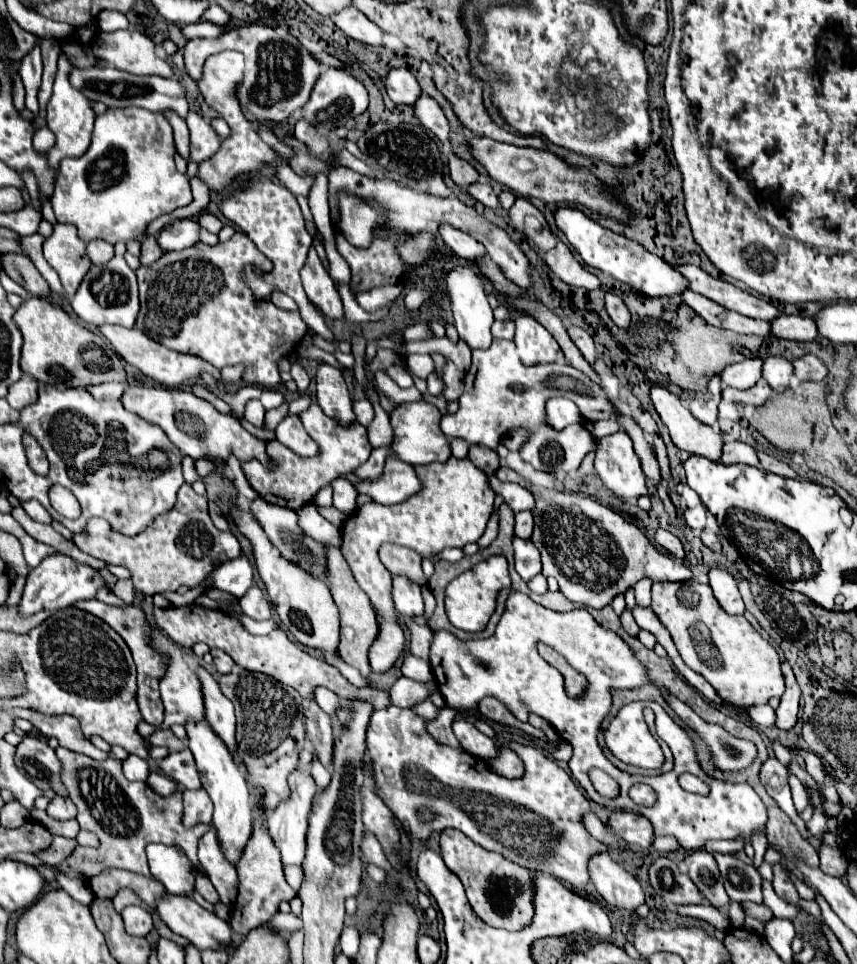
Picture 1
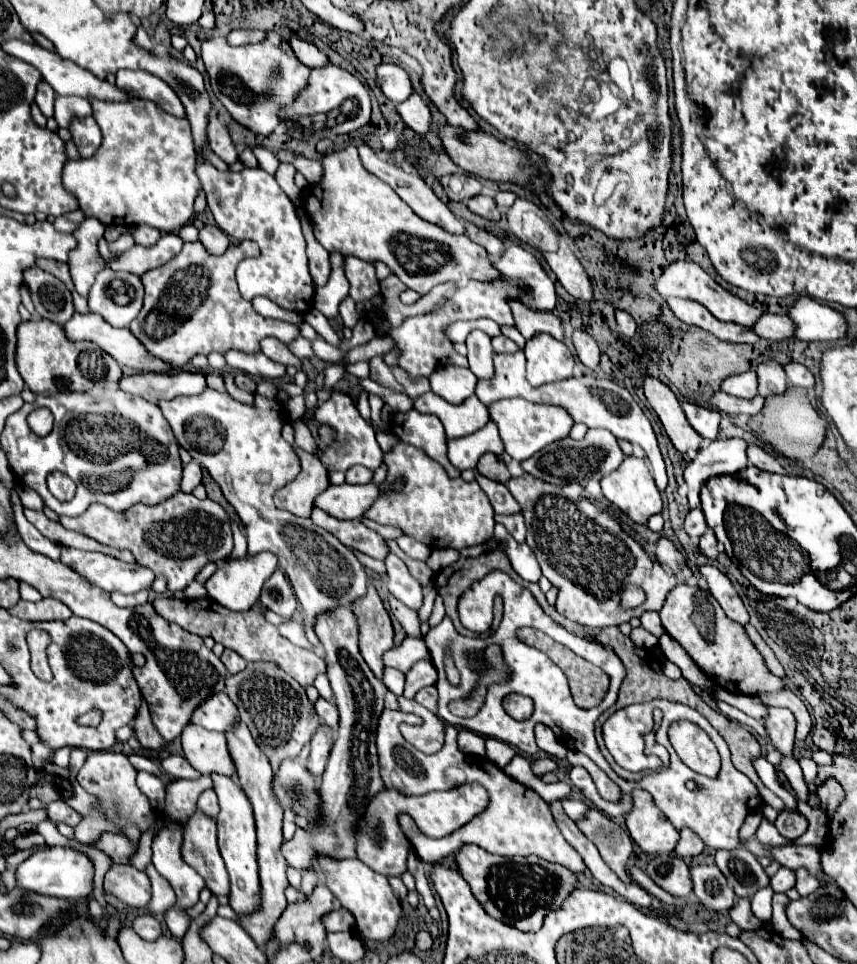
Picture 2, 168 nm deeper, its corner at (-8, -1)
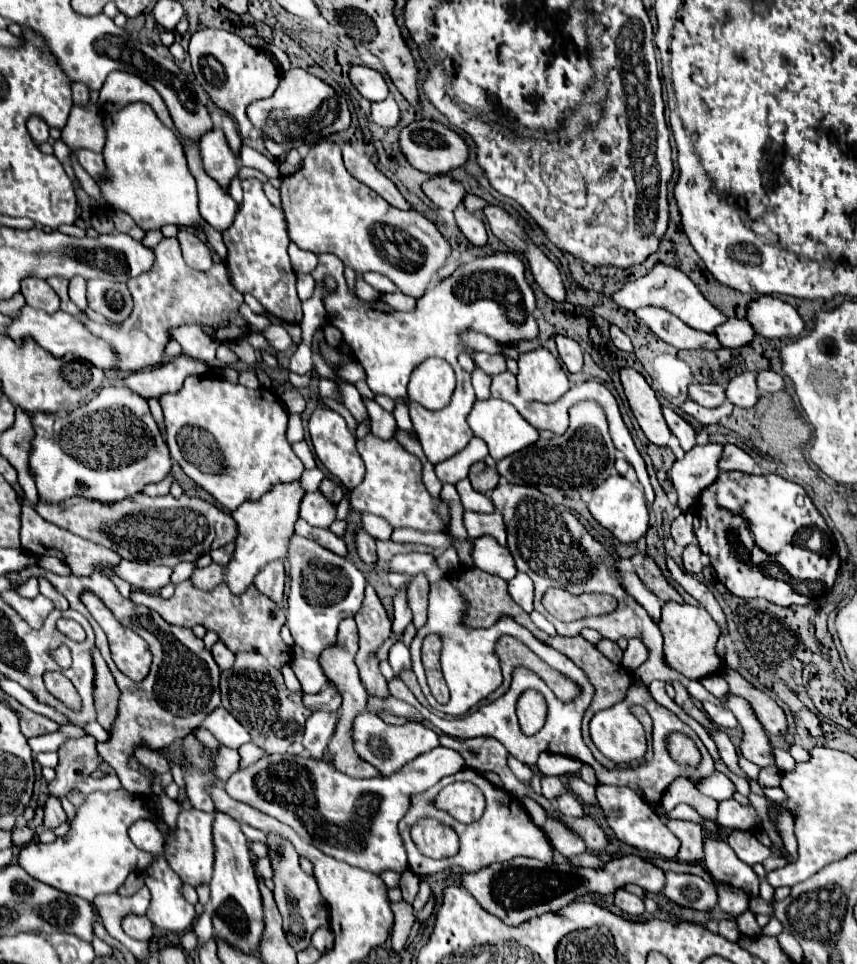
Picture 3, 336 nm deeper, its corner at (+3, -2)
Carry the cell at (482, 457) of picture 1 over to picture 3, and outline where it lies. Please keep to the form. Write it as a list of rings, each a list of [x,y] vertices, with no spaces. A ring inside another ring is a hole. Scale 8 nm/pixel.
[[[476,462],[476,464],[472,464],[468,478],[470,478],[472,486],[478,492],[486,494],[488,490],[494,490],[498,486],[498,478],[500,476],[498,476],[498,472],[494,468],[488,468],[486,462]]]

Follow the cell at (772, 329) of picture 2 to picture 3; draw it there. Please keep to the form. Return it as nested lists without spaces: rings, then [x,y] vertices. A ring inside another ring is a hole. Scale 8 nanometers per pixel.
[[[730,318],[722,328],[716,328],[718,340],[722,340],[722,346],[726,348],[740,348],[754,340],[756,330],[754,326],[744,318]]]

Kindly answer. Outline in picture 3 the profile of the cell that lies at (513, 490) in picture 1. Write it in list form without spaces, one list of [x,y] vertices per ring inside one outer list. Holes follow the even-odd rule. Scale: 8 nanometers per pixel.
[[[468,478],[460,480],[456,484],[456,488],[458,488],[458,494],[460,494],[464,510],[472,510],[472,512],[494,512],[494,504],[492,504],[490,496],[476,492],[472,488],[472,484],[470,484]]]

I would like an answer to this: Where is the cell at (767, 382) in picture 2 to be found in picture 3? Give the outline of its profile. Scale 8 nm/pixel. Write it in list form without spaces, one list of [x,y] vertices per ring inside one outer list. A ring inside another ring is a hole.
[[[746,370],[746,372],[738,374],[736,378],[732,378],[726,386],[728,402],[732,402],[736,406],[744,406],[744,408],[754,406],[760,400],[756,376],[758,376],[756,370]]]

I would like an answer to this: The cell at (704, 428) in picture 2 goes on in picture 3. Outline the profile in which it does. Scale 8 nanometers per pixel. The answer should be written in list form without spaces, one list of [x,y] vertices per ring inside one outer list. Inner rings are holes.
[[[664,408],[664,418],[666,418],[668,428],[680,440],[680,446],[684,450],[690,450],[692,446],[696,446],[696,430],[694,430],[694,426],[690,422],[686,422],[682,416],[678,416],[670,408]]]

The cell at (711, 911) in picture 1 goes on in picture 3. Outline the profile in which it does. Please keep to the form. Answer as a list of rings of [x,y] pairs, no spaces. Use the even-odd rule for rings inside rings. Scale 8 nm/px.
[[[584,852],[582,856],[574,858],[572,862],[574,862],[576,866],[588,866],[588,868],[602,868],[602,866],[604,866],[604,862],[602,862],[596,854],[592,854],[592,852]]]

